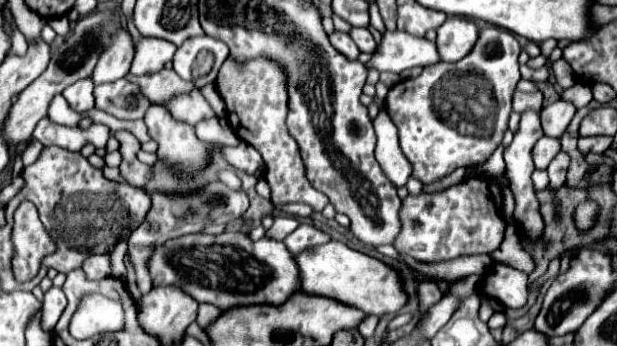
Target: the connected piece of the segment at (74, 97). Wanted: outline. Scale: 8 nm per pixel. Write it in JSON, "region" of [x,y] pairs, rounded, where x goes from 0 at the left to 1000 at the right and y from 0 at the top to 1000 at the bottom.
{"region":[[[135,228],[135,234],[118,240],[115,251],[109,251],[102,263],[102,280],[112,292],[112,303],[122,321],[128,321],[128,327],[144,321],[154,303],[154,286],[151,286],[151,234],[147,228]]]}

